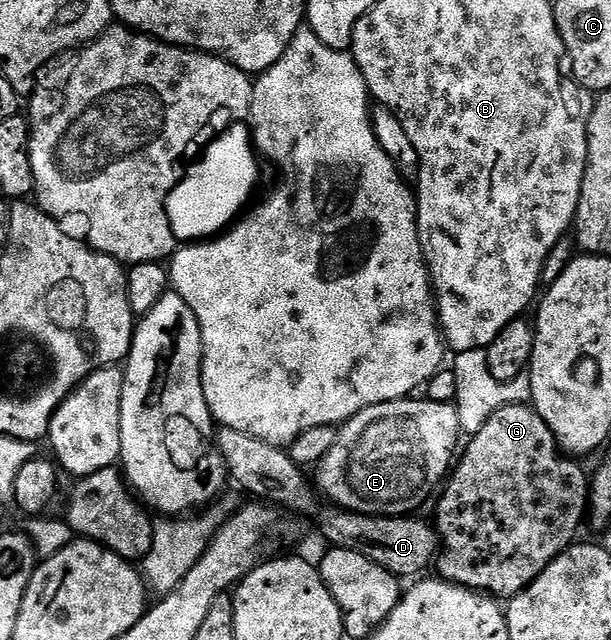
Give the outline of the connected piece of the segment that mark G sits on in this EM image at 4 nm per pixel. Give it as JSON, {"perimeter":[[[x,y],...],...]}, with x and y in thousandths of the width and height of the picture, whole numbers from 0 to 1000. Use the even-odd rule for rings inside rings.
{"perimeter":[[[845,630],[815,639],[764,691],[759,713],[738,731],[712,781],[710,822],[723,859],[710,875],[710,892],[733,911],[830,939],[859,923],[907,873],[938,853],[936,841],[959,811],[966,742],[917,703],[903,672],[869,633]]]}

